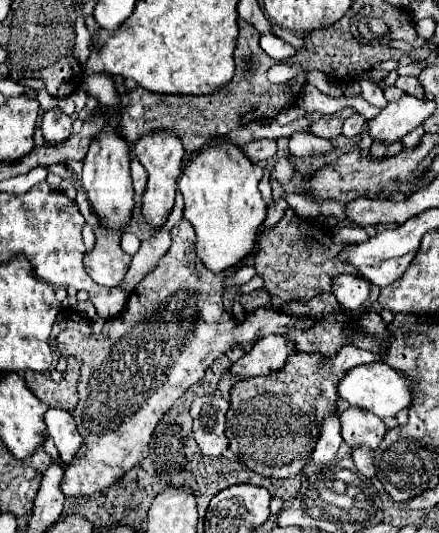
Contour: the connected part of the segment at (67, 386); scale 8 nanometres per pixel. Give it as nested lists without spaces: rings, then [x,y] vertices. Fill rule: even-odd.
[[[67,368],[65,378],[61,382],[53,382],[47,372],[33,374],[27,370],[23,374],[27,388],[47,406],[63,408],[63,410],[73,410],[77,406],[77,378],[79,378],[79,368]]]

